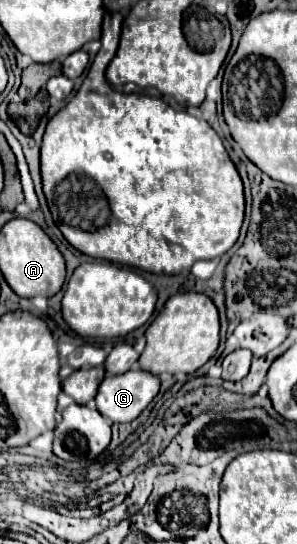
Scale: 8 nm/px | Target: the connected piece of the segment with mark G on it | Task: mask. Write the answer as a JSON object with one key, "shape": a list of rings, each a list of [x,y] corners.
{"shape":[[[133,367],[123,375],[107,375],[95,397],[97,409],[113,423],[129,423],[155,399],[159,387],[161,381],[141,367]]]}

